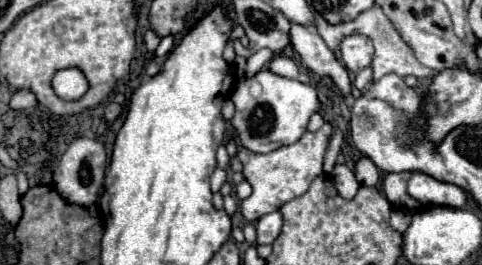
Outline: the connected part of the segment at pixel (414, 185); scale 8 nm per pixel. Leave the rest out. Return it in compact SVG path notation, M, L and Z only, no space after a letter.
M414 172L408 182L408 192L424 202L424 204L436 204L436 206L452 206L462 208L466 204L466 192L450 182L440 182L424 172Z

